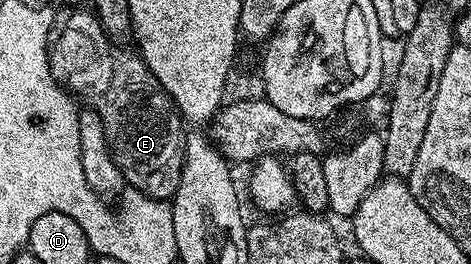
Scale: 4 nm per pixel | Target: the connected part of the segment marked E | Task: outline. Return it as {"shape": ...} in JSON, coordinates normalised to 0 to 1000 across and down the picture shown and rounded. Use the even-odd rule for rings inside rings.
{"shape":[[[248,159],[240,170],[225,163],[229,223],[234,223],[234,292],[217,345],[208,352],[178,352],[172,345],[163,371],[176,394],[195,383],[195,413],[212,443],[225,508],[225,545],[234,553],[234,580],[242,591],[246,625],[259,644],[259,674],[287,723],[304,723],[321,754],[367,758],[374,716],[382,701],[386,629],[395,606],[395,549],[399,508],[386,477],[391,455],[369,379],[352,356],[340,307],[312,261],[308,231],[291,205],[259,208],[257,174]]]}

